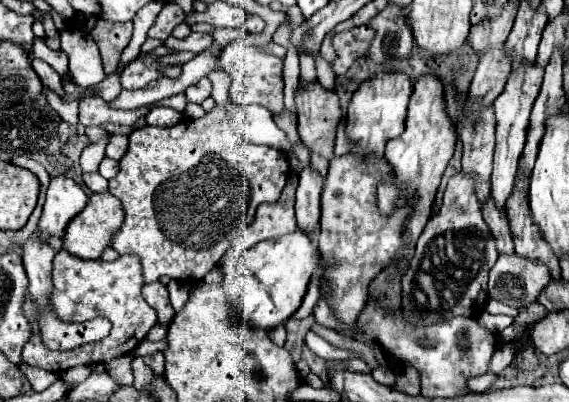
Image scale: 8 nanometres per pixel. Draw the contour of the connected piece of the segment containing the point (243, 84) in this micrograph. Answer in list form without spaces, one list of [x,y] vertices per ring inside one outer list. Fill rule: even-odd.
[[[248,46],[242,48],[232,62],[232,79],[229,88],[229,98],[233,104],[249,105],[262,104],[264,108],[268,108],[272,114],[282,114],[284,112],[284,104],[282,104],[282,88],[284,88],[284,80],[282,80],[282,60],[276,56],[266,56],[262,54],[256,46]]]

